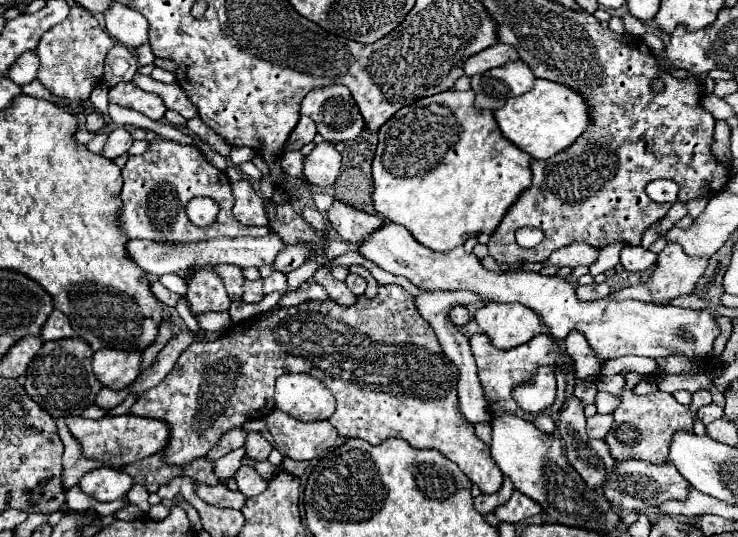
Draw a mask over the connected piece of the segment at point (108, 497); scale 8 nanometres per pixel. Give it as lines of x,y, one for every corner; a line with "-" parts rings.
100,467
86,473
78,487
96,501
116,501
132,489
132,477
120,469

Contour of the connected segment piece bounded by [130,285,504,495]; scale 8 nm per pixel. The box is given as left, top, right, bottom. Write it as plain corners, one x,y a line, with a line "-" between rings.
380,285
374,299
362,295
352,307
340,307
326,299
320,301
320,307
314,301
308,301
298,307
278,309
268,317
254,317
228,329
216,341
188,345
166,379
144,391
132,405
130,413
166,421
170,427
170,439
162,453
164,461
168,465
186,465
192,459
204,457
230,429
240,427
248,419
262,419
266,411
274,411
276,377
284,373
310,373
336,397
338,405
328,421
340,437
358,437
372,445
390,437
400,437
412,447
436,449
446,459
454,461
482,493
490,495
502,487
504,475
490,457
488,445
476,437
474,425
470,425
460,413
456,397
458,369
442,353
436,333
428,323
424,323
424,319
420,319
412,299
414,297
400,285

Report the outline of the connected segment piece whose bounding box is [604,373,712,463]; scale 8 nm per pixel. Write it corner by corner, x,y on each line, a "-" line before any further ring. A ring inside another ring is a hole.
628,373
626,385
622,389
622,393
618,395
620,405
614,411
614,423
608,431
608,435
604,437
610,455
616,461
628,461
628,459
642,459
648,463
664,463
668,457
668,443
672,439
672,433
684,429
684,431
692,431
692,423
696,417
696,411
702,405
712,403
712,395
708,391
696,391
692,403
680,405
670,393
650,393
650,395
642,395
638,397
632,389
638,383
638,375
636,373

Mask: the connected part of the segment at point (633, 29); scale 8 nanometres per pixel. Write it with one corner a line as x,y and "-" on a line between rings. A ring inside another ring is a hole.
628,15
622,18
622,20
625,25
625,30
627,33
637,37
642,37
646,33
646,28
644,23
642,23
635,17

